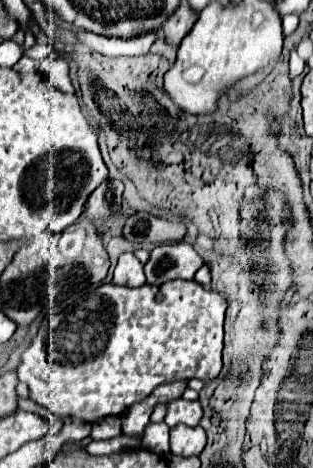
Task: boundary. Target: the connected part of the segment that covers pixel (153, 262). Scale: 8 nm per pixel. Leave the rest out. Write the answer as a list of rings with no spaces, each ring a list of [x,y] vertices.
[[[188,242],[160,244],[150,252],[150,260],[144,266],[148,284],[164,284],[168,280],[194,280],[194,274],[204,266],[204,258]]]

